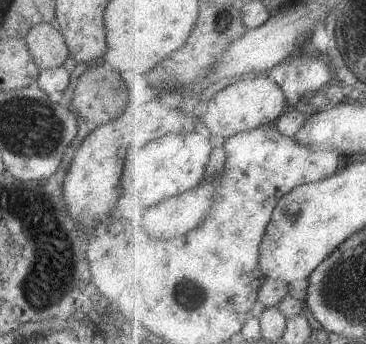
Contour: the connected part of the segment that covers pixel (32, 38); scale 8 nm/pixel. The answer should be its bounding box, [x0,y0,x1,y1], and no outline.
[23,22,70,71]

